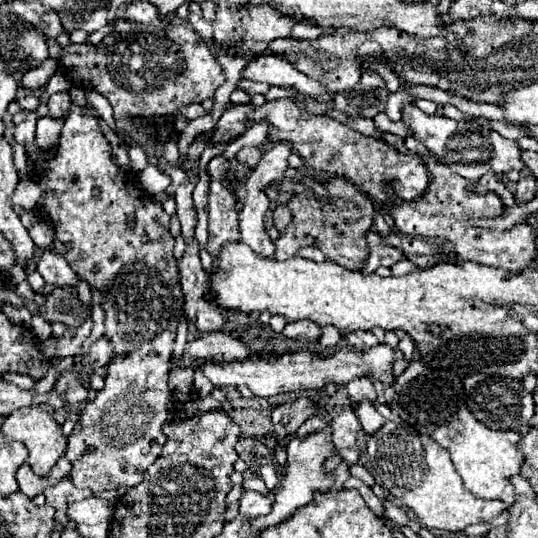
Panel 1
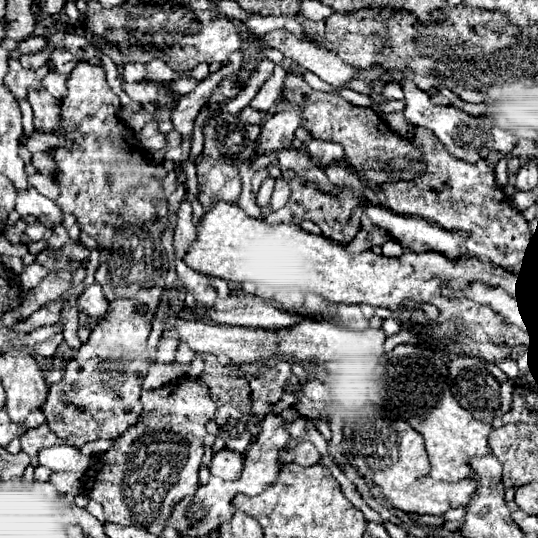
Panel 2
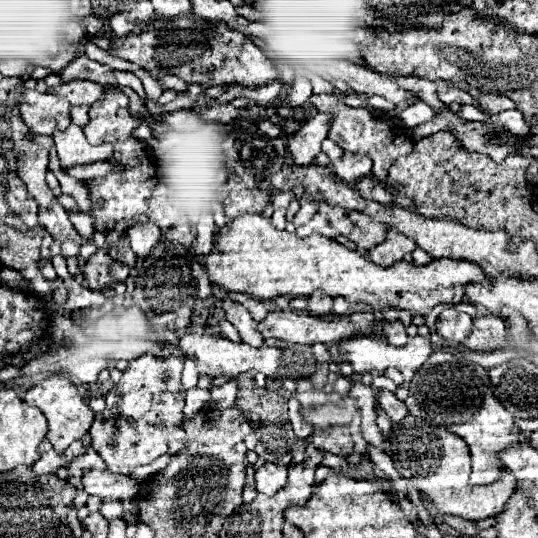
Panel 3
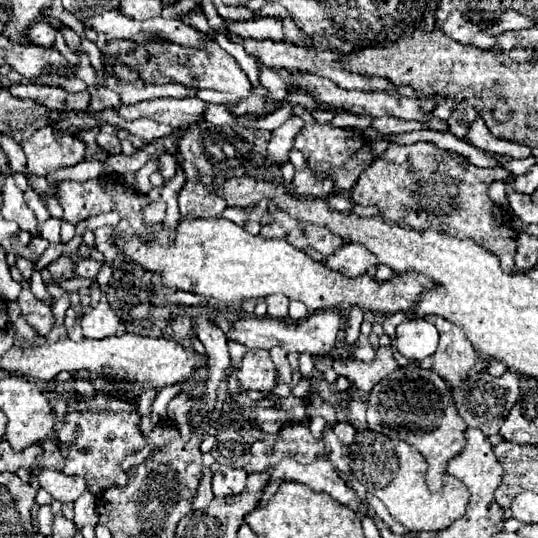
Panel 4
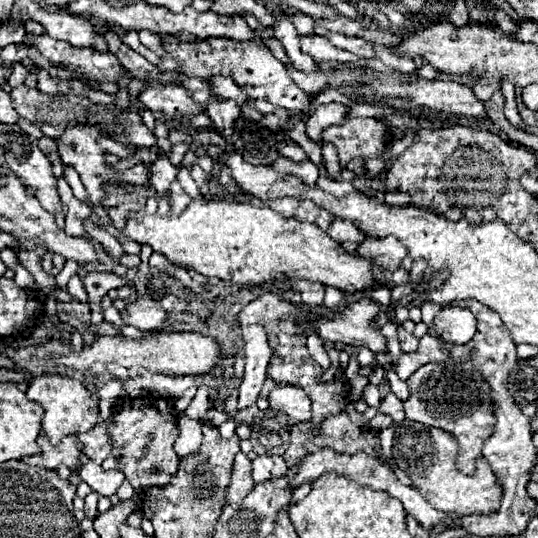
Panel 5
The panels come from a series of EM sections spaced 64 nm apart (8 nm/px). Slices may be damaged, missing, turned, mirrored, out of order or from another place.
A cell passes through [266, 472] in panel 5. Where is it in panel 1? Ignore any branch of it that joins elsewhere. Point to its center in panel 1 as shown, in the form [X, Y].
[253, 505]

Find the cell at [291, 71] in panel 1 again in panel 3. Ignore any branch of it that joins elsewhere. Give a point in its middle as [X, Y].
[355, 80]

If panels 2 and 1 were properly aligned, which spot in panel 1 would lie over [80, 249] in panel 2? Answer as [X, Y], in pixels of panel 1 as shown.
[88, 296]

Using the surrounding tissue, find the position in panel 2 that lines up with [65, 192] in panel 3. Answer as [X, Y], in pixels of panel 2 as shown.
[38, 163]

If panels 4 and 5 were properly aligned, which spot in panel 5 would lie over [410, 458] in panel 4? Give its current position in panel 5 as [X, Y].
[451, 445]

